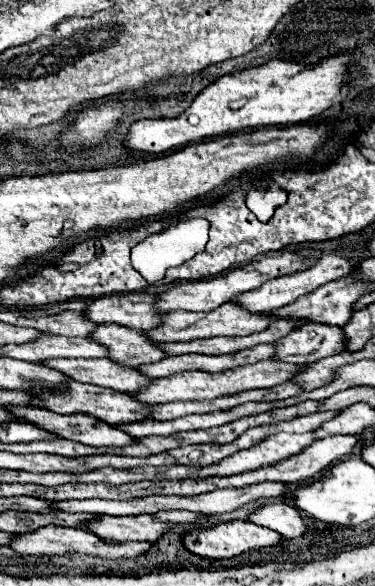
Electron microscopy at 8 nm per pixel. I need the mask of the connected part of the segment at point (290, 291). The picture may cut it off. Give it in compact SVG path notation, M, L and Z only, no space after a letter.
M326 252L314 266L302 270L302 272L294 272L294 274L288 274L288 276L280 276L280 278L274 278L274 280L268 280L264 282L260 288L256 290L248 290L240 296L236 296L236 304L248 312L268 312L272 308L280 308L280 306L286 306L286 304L292 304L294 300L298 300L300 296L304 296L306 292L314 292L316 288L332 282L332 280L338 280L342 276L348 274L348 270L352 270L352 262L346 260L340 252Z

